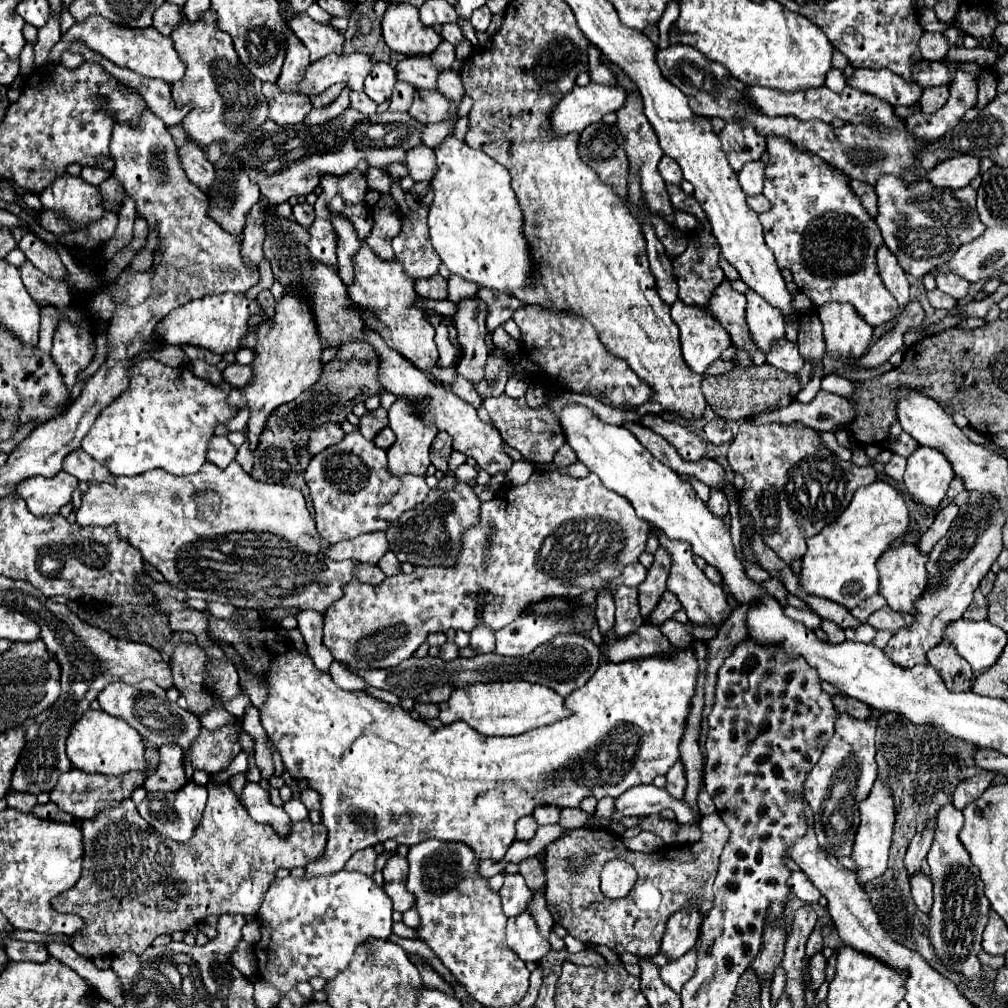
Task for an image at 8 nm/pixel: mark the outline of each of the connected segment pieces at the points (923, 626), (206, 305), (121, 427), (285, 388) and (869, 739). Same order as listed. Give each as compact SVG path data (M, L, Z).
M971 492L967 504L961 506L959 516L953 520L947 536L935 544L925 564L929 574L927 592L915 600L913 622L907 628L901 628L893 634L889 644L883 648L885 654L903 668L913 668L917 664L927 664L927 652L937 646L943 638L943 626L951 620L959 620L967 606L973 600L973 592L979 586L981 578L989 572L991 564L997 560L1003 550L1001 528L1007 518L1007 512L999 510L997 500L987 494Z
M223 292L215 296L205 296L199 300L191 300L189 304L175 308L157 328L157 336L161 336L167 344L193 344L207 348L215 354L237 352L243 346L243 336L249 332L249 320L257 314L263 314L257 300L249 300L245 294Z
M143 360L131 368L129 388L101 410L81 448L113 476L137 476L155 468L187 476L203 466L215 426L227 424L231 416L235 410L227 406L227 394L217 386L195 378L191 370L185 374L157 360Z
M293 292L283 294L283 298L275 306L275 316L259 324L255 332L257 332L257 344L253 348L255 360L251 364L253 376L249 384L241 388L241 396L245 400L245 406L249 408L249 422L247 422L249 450L257 448L259 436L271 412L281 404L293 402L297 396L301 396L307 388L315 384L315 380L321 374L321 350L323 350L311 316L311 308L301 296Z
M873 710L873 718L855 720L847 714L841 714L835 722L835 734L831 742L823 748L823 756L809 772L805 780L805 800L813 810L815 834L819 846L833 856L849 856L853 838L859 826L859 804L869 796L875 782L875 724L879 712Z

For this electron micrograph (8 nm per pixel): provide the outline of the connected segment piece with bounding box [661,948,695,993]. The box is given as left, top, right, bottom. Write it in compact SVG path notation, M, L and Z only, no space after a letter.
M695 948L685 952L685 956L679 956L679 960L669 960L661 968L661 978L675 992L680 993L683 984L693 976L695 972Z

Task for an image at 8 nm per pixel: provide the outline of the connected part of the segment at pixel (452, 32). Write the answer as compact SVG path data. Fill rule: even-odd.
M451 22L451 24L443 24L443 32L441 32L441 36L443 36L443 40L447 40L447 42L451 42L451 44L459 44L459 42L463 40L461 28L459 28L455 22Z

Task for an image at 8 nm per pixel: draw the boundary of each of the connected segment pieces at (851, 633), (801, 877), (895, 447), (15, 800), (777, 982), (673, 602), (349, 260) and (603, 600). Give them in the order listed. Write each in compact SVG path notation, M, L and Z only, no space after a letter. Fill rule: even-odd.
M861 624L859 628L847 628L845 630L845 636L847 636L847 640L853 640L853 642L873 642L875 640L875 634L877 634L877 630L875 628L871 628L869 624Z
M793 872L789 880L789 890L795 894L799 900L813 904L817 902L817 888L811 884L811 880L803 872Z
M905 432L899 436L899 438L891 438L889 440L889 448L895 452L895 454L899 454L899 456L911 456L917 448L919 448L919 442L915 442L911 436L907 436Z
M9 792L7 794L7 806L19 812L33 812L35 804L37 804L37 798L27 792Z
M779 964L779 966L775 968L775 972L773 972L773 982L771 982L771 1002L775 1002L775 1000L781 996L783 988L785 988L785 972L783 972L783 966Z
M667 590L667 592L663 594L661 602L657 604L657 608L653 610L653 614L651 614L651 622L657 624L657 626L661 626L665 620L673 618L673 614L675 614L677 610L681 610L681 604L679 604L677 596L671 594L671 592Z
M331 214L331 224L337 234L337 264L339 264L339 276L345 286L353 284L355 280L355 254L361 246L355 226L351 226L351 220L343 214Z
M611 594L599 596L599 602L597 602L597 624L599 624L599 632L603 636L607 636L607 632L613 630L615 604L613 604L613 596Z

